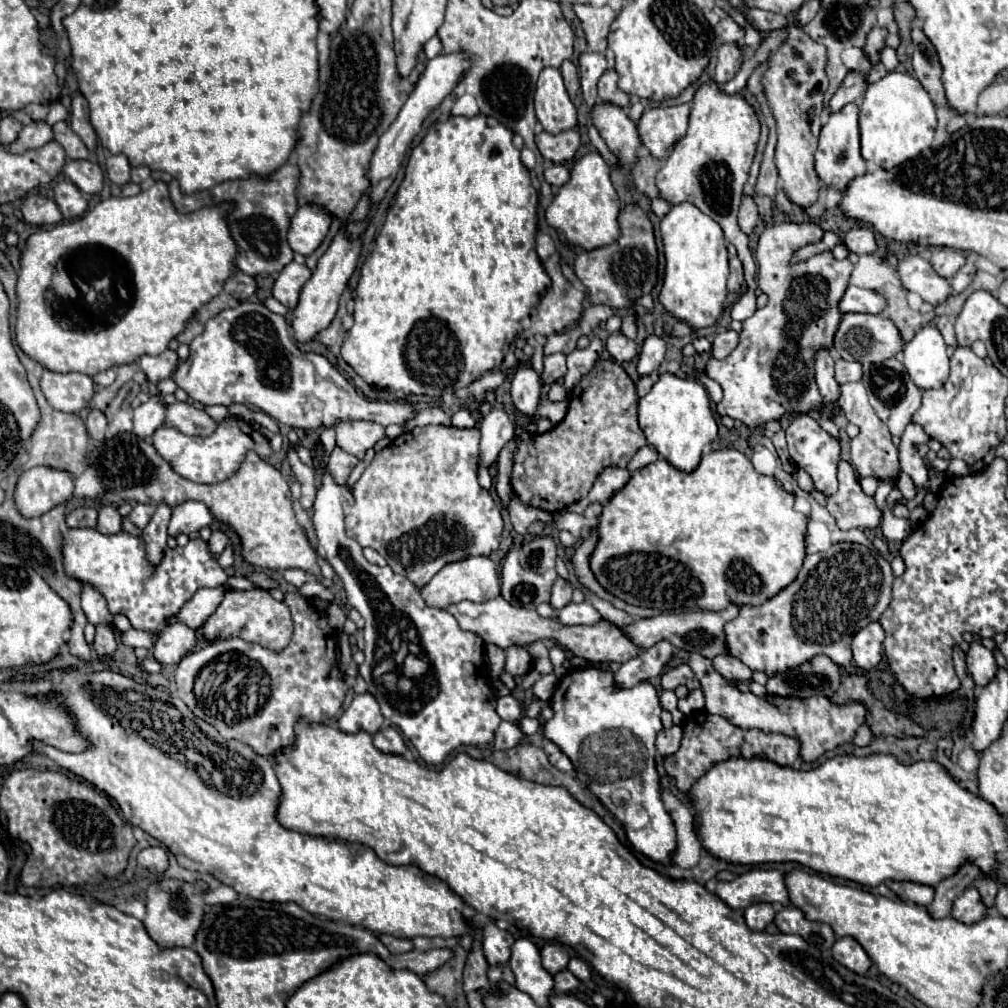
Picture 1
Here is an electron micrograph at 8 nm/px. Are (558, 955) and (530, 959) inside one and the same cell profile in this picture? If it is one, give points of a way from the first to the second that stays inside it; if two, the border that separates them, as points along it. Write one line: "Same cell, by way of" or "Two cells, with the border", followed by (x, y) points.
Two cells, with the border (540, 948), (543, 967), (553, 976)

